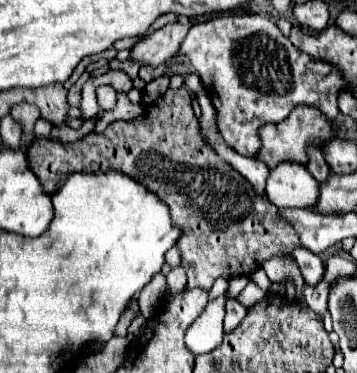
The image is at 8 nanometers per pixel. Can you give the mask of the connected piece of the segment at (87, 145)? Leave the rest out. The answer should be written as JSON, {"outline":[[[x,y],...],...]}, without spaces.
{"outline":[[[185,87],[179,89],[167,89],[167,93],[161,97],[161,107],[149,105],[137,119],[133,121],[115,121],[111,123],[103,133],[89,133],[87,137],[75,141],[75,143],[59,143],[53,139],[35,139],[27,149],[27,159],[31,171],[39,177],[43,183],[43,189],[51,195],[57,193],[59,187],[67,181],[67,177],[73,171],[105,171],[105,169],[119,169],[127,175],[131,175],[135,181],[143,181],[149,191],[153,191],[163,203],[171,209],[171,219],[175,225],[183,229],[183,235],[179,237],[177,247],[181,249],[183,257],[183,269],[187,273],[187,289],[205,289],[209,291],[213,281],[217,277],[239,277],[239,275],[251,275],[261,267],[263,261],[275,257],[275,255],[289,255],[295,247],[299,247],[299,235],[293,229],[293,225],[279,215],[279,209],[271,205],[263,195],[255,191],[251,183],[237,173],[229,163],[225,163],[213,147],[207,145],[207,141],[199,133],[199,123],[191,109],[191,95]]]}

